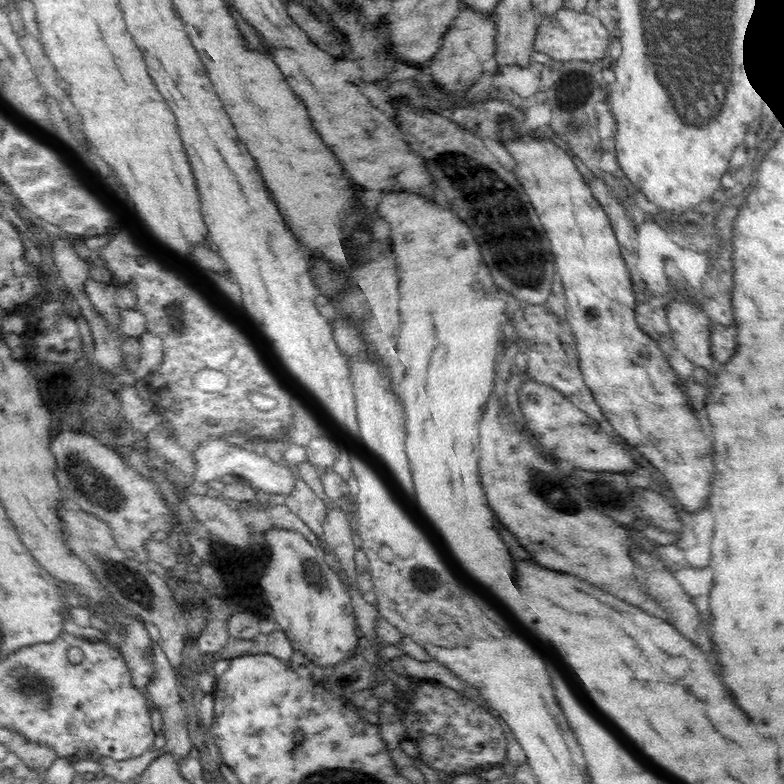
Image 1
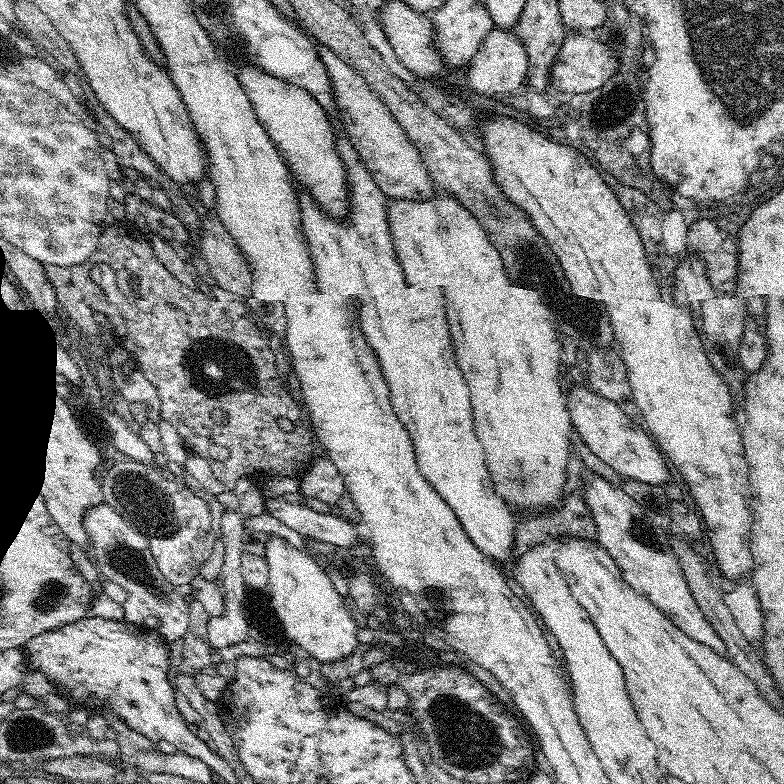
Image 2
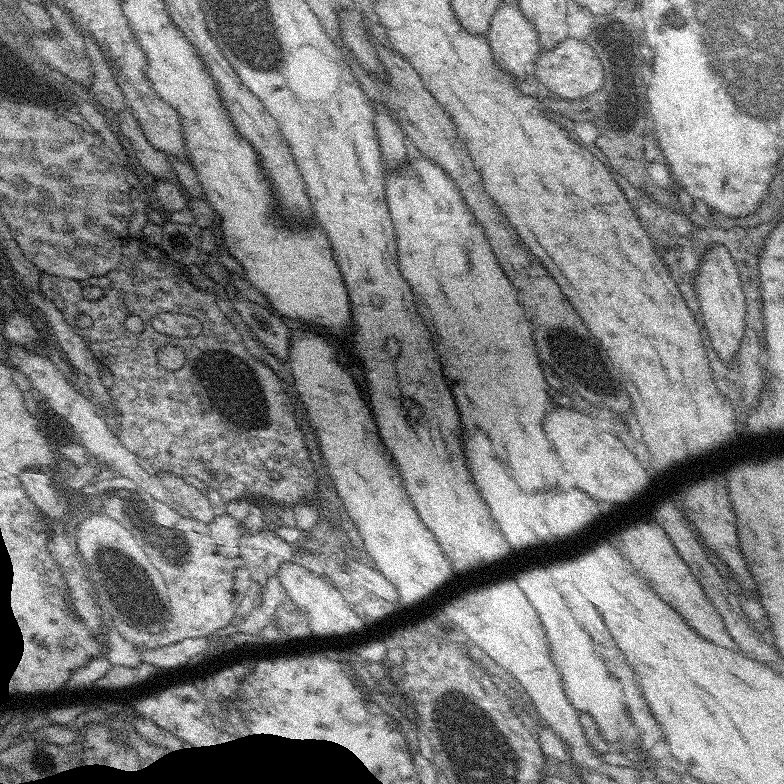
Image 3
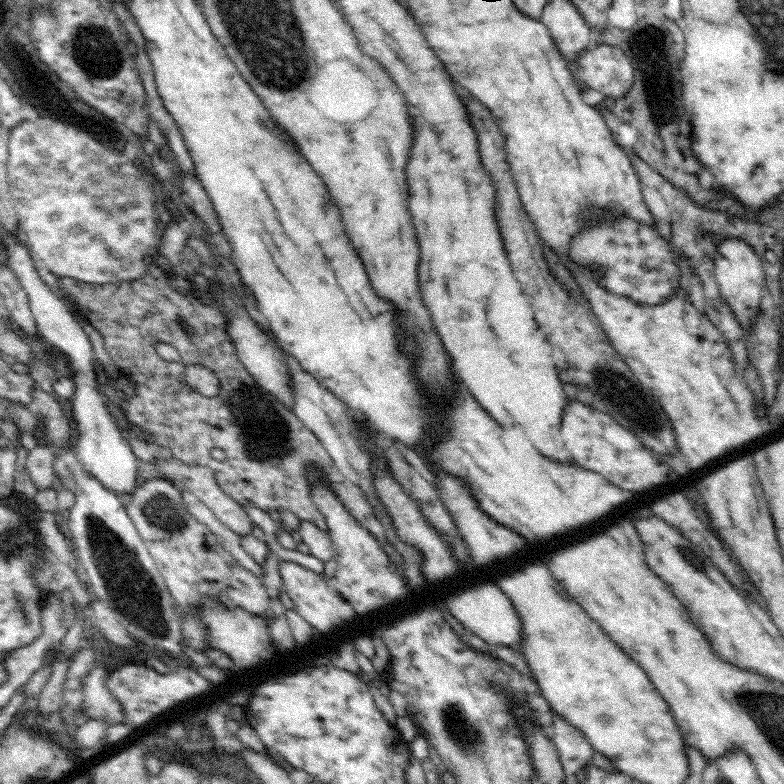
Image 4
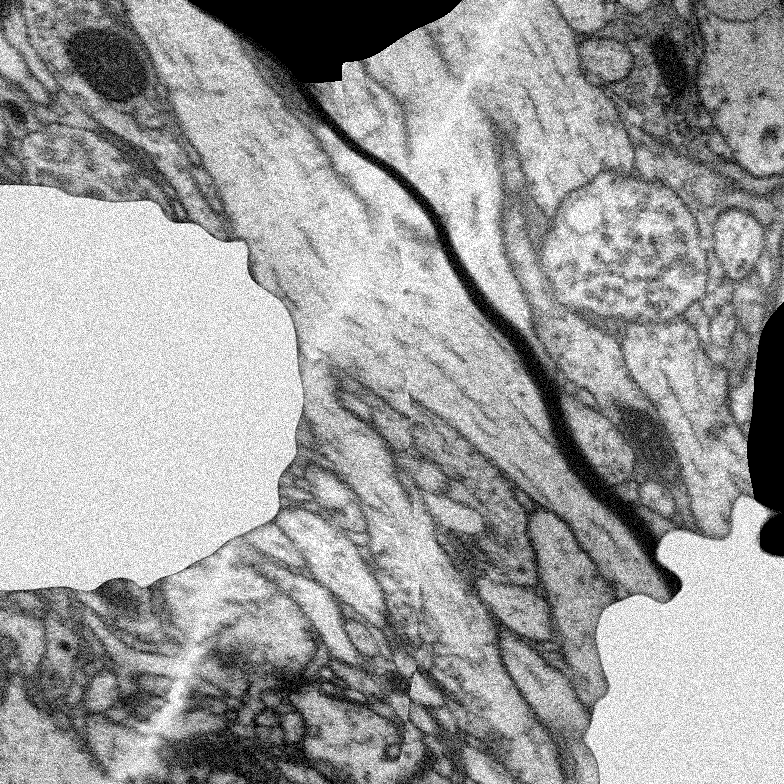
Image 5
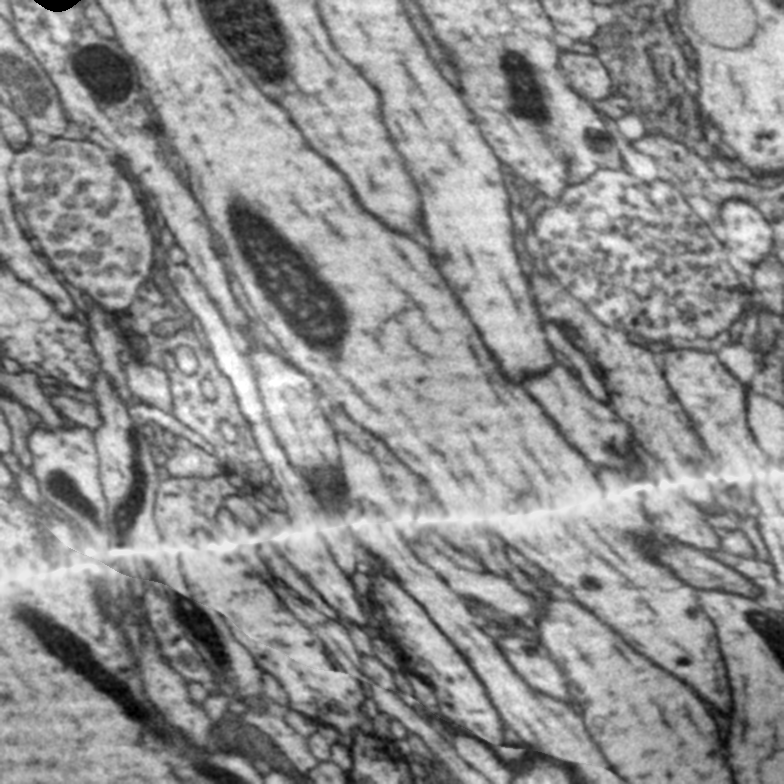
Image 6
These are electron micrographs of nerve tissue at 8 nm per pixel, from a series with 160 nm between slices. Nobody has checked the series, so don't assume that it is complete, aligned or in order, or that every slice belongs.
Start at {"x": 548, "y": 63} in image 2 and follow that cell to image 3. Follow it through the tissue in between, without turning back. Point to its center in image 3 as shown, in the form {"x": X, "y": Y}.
{"x": 546, "y": 1}

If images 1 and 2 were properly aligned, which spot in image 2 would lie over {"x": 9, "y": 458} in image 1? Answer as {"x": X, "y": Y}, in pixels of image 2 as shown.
{"x": 55, "y": 479}

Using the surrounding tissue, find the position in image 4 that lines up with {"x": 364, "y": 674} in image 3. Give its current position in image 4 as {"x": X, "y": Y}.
{"x": 351, "y": 669}

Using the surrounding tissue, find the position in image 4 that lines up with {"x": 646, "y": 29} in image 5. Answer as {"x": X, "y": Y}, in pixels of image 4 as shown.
{"x": 650, "y": 46}

